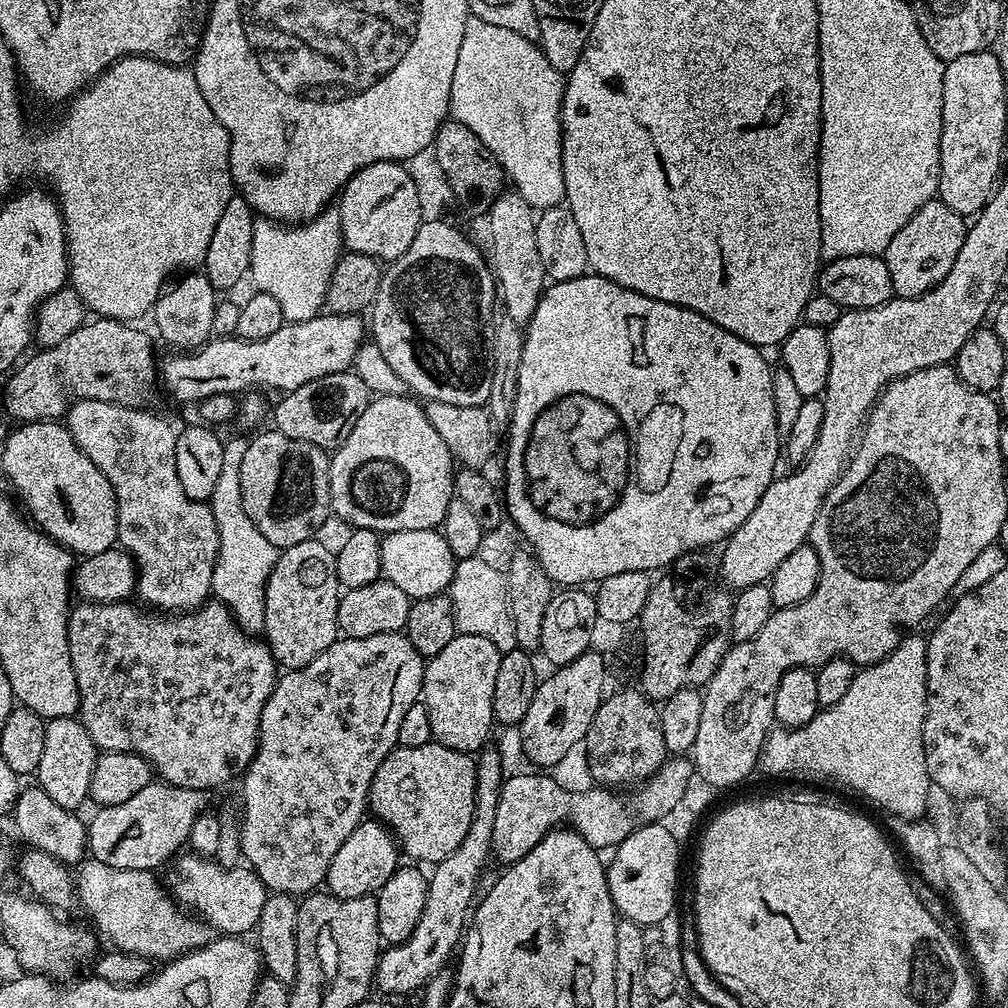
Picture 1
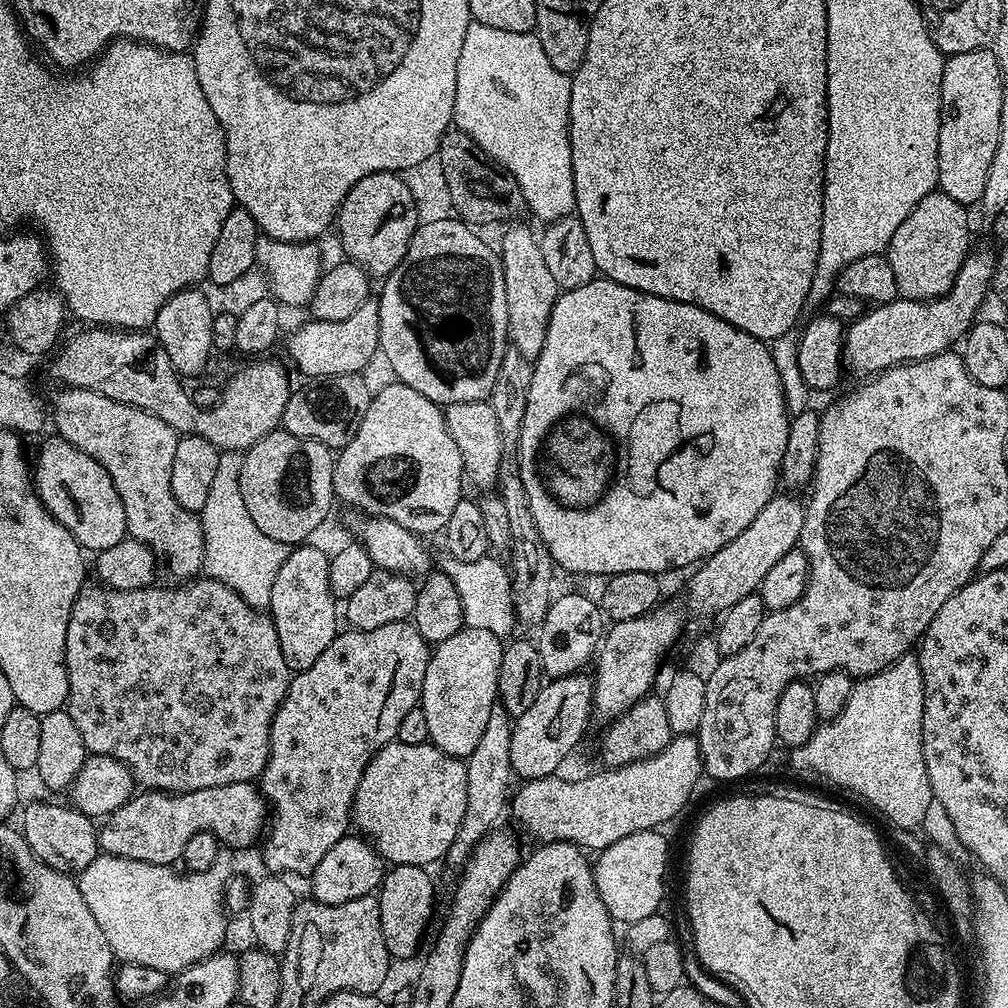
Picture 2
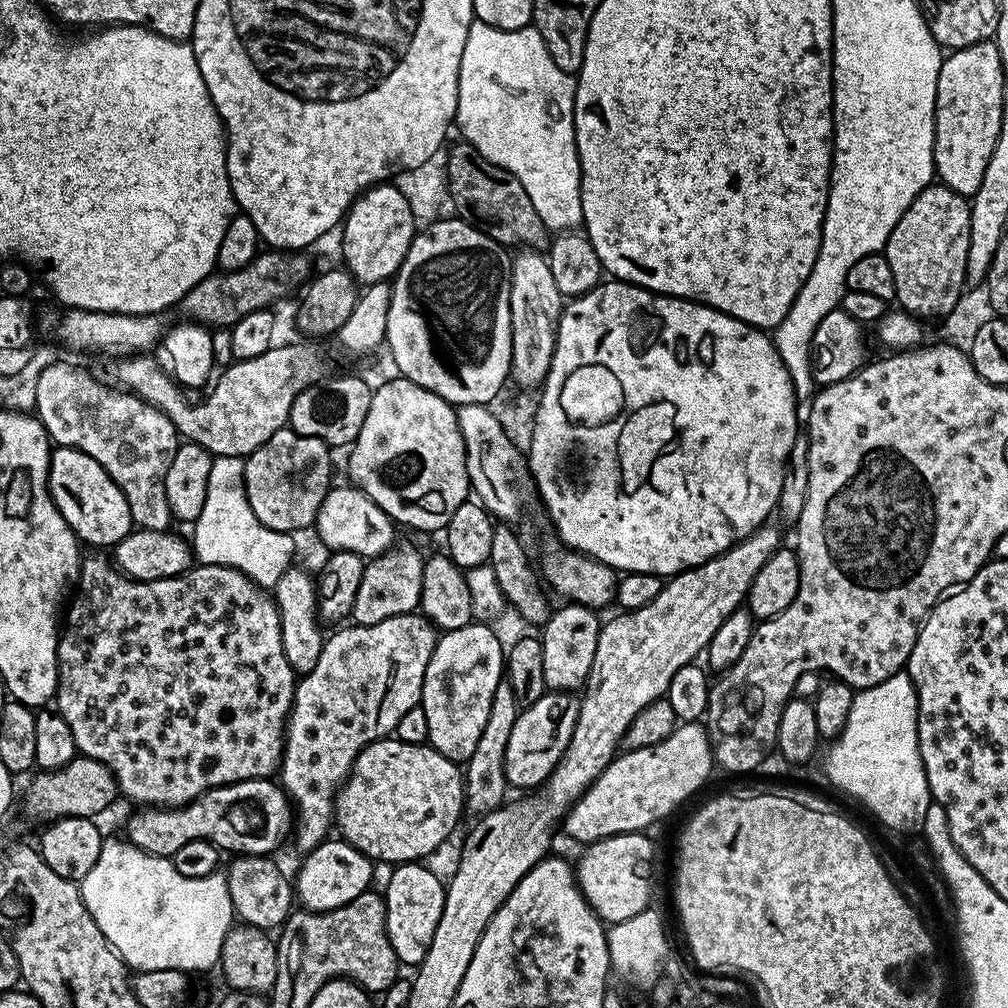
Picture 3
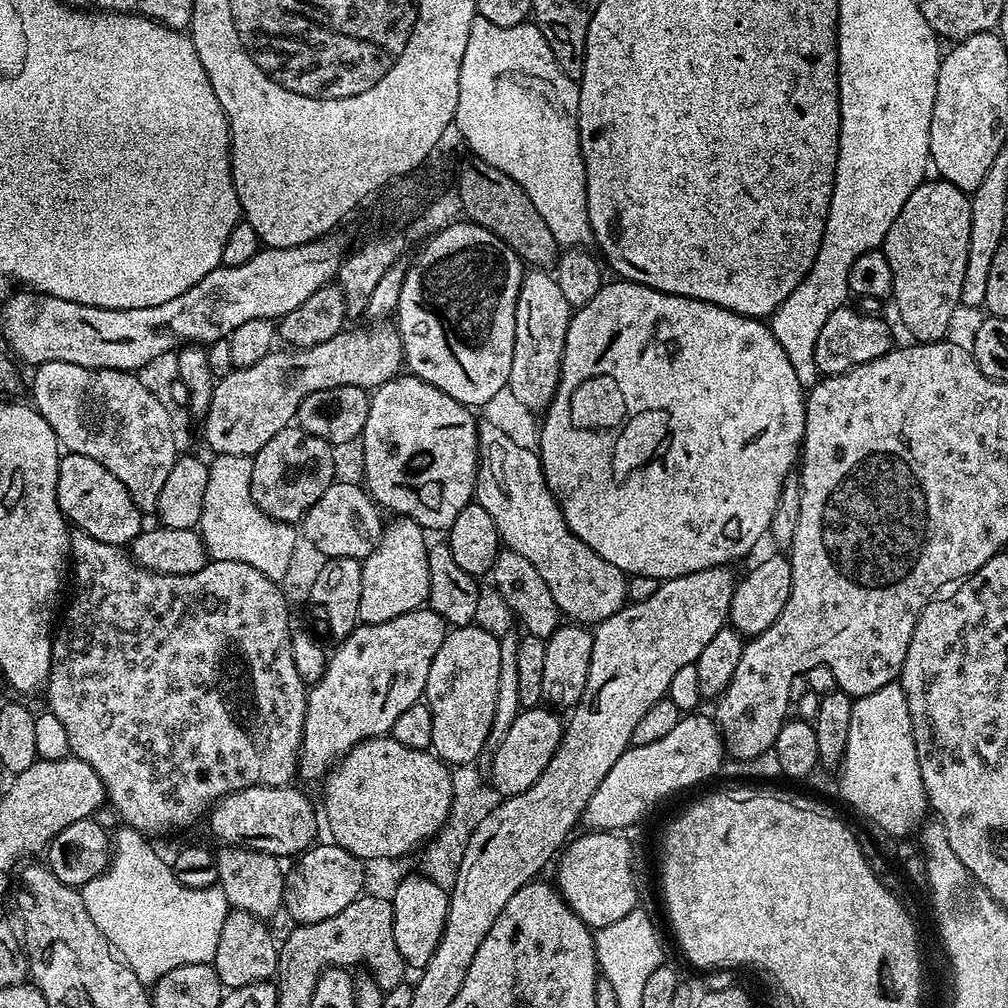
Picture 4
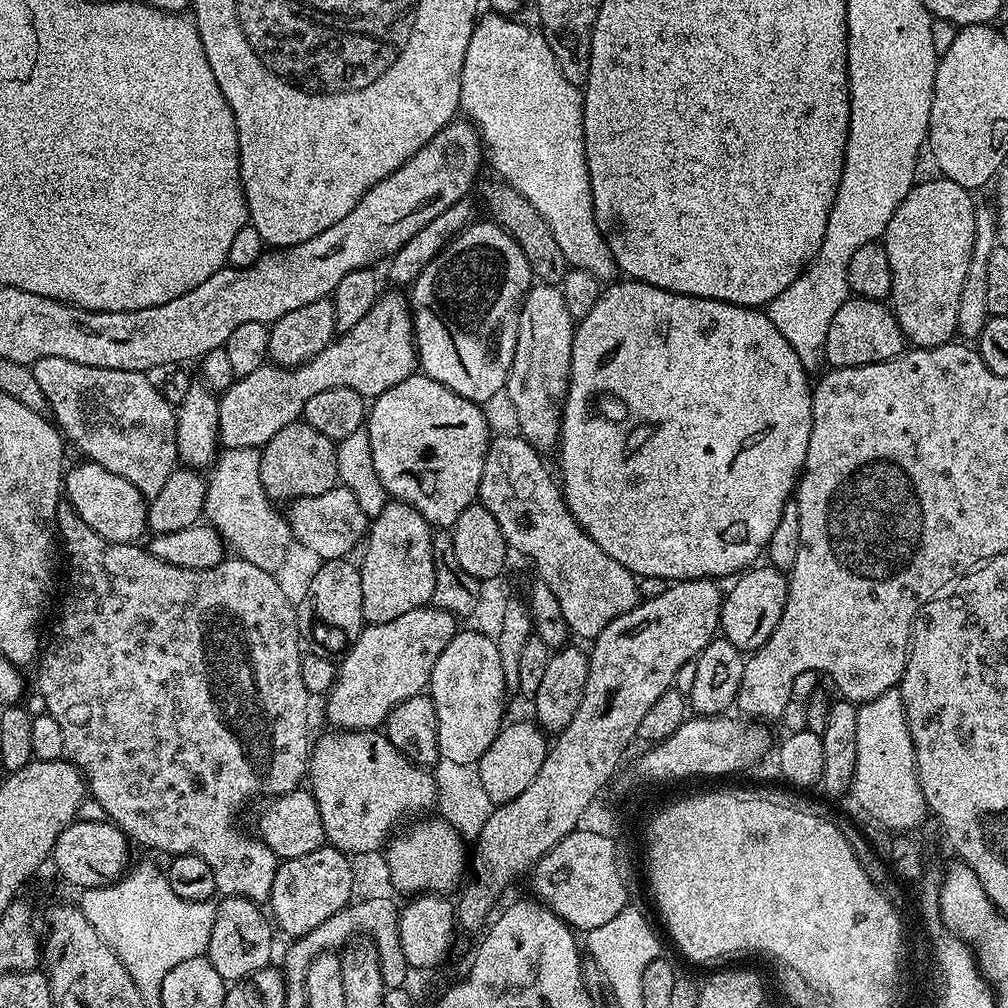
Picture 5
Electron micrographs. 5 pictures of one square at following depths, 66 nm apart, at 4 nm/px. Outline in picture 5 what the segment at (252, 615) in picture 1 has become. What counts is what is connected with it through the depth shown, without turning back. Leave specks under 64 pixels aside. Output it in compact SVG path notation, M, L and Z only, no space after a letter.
M224 448L217 455L216 463L211 465L206 476L208 489L204 495L203 519L216 529L229 549L232 548L239 559L254 562L262 570L276 574L289 559L288 547L294 544L291 526L283 515L276 513L277 505L269 500L266 490L260 481L259 448Z

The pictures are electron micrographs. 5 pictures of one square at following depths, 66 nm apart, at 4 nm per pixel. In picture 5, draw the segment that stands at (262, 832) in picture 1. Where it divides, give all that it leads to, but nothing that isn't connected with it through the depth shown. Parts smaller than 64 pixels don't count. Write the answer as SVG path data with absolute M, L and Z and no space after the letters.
M425 606L401 614L394 622L368 624L343 653L336 669L336 680L326 694L328 720L336 730L376 730L389 714L411 696L427 689L438 654L458 631L457 617L435 606Z

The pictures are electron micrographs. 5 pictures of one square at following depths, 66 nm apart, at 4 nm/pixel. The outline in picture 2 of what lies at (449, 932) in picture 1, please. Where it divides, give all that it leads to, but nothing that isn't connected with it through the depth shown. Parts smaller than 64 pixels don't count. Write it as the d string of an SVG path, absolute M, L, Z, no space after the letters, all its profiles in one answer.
M502 707L490 710L490 718L486 721L486 731L474 746L474 754L466 758L466 814L462 818L462 826L458 826L458 834L454 834L454 842L446 857L447 863L463 865L468 855L478 846L478 842L487 832L501 823L500 815L505 815L510 804L510 789L513 787L514 773L510 766L510 738L513 721Z

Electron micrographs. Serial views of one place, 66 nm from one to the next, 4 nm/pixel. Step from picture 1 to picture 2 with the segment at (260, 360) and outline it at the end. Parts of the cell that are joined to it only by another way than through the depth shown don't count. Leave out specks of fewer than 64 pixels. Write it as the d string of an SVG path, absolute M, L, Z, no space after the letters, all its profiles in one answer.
M368 299L350 314L350 318L342 318L342 322L322 322L309 319L309 324L304 324L288 340L288 356L296 363L298 371L304 378L319 378L322 376L337 376L338 374L360 374L364 367L371 362L380 352L380 335L378 334L379 303L375 299Z

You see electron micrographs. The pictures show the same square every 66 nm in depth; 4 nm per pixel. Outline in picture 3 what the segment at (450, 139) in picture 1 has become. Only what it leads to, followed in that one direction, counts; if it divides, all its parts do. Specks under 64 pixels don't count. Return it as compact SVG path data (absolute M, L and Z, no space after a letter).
M465 140L450 146L447 156L447 185L457 215L473 223L501 247L527 248L535 251L547 249L550 232L531 205L530 196L518 178L505 168L494 166L482 158L472 144Z

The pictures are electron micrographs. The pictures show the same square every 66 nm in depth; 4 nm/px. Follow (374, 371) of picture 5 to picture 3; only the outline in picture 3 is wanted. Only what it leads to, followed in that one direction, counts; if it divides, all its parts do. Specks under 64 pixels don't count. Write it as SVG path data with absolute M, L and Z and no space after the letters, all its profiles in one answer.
M304 344L273 346L266 350L266 354L258 354L258 358L237 360L227 365L221 371L224 373L215 377L200 403L191 404L186 402L185 389L165 369L163 372L156 365L154 357L152 354L121 356L108 362L103 375L107 383L141 396L150 406L162 410L187 443L202 446L212 457L246 458L258 450L262 442L270 442L278 430L286 427L294 398L310 385L319 384L326 376L324 364L314 349Z

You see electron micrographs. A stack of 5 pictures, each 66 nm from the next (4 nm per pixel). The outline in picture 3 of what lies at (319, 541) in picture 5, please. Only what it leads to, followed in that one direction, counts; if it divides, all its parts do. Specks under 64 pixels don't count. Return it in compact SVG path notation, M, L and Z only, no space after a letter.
M347 487L329 488L316 515L315 528L319 538L332 552L356 552L365 558L380 556L397 543L397 525L359 488Z

